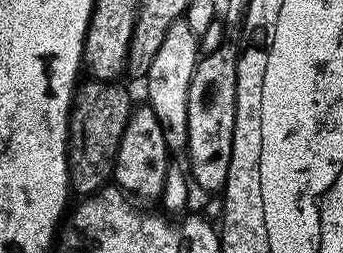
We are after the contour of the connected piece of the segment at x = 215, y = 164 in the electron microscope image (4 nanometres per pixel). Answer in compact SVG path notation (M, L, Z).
M225 42L213 54L203 56L195 68L193 82L189 86L189 138L187 152L195 160L208 156L207 164L195 164L189 176L194 187L206 194L222 193L229 174L228 160L233 150L235 133L235 87L237 86L237 48Z

